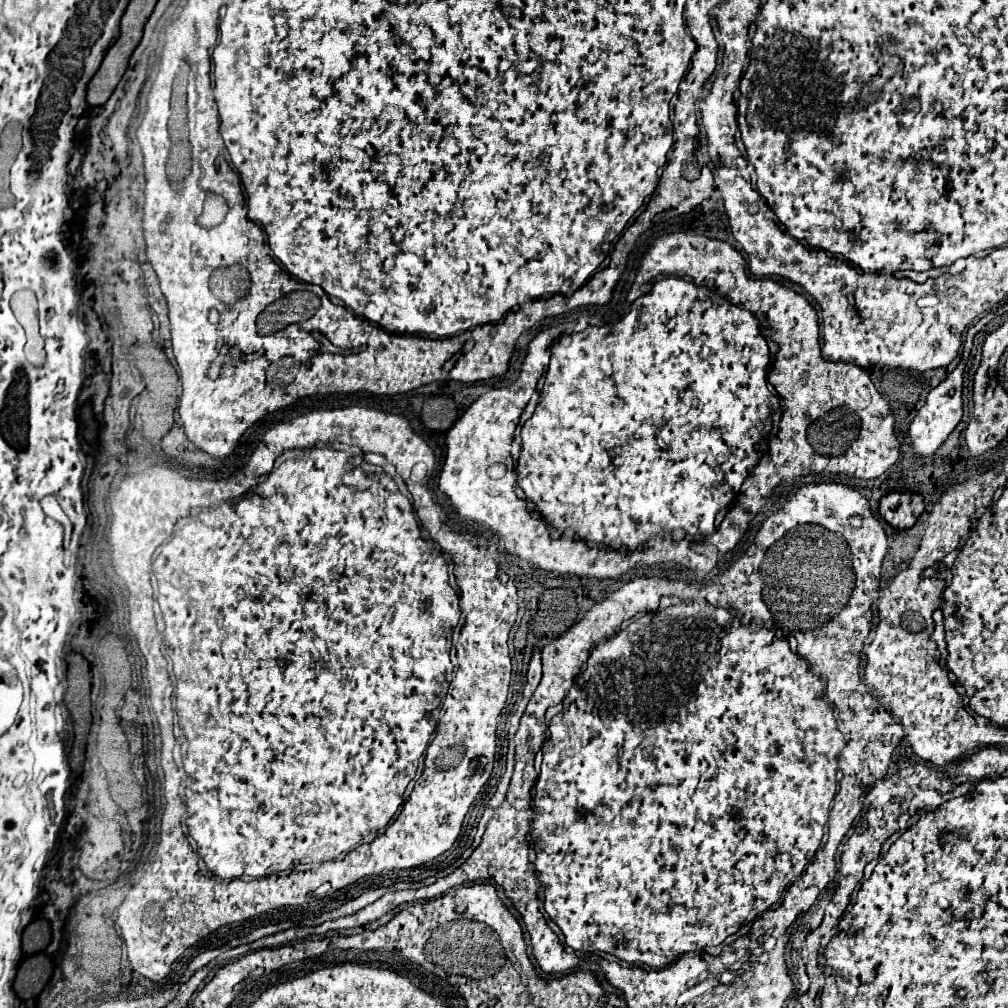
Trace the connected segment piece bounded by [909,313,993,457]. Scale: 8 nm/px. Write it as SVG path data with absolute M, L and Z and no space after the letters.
M988 313L967 330L960 363L947 375L947 379L945 379L943 383L939 383L935 389L929 391L925 405L919 409L917 417L913 419L913 423L911 423L911 427L909 427L909 437L911 437L913 449L915 449L919 455L923 455L923 457L925 457L925 455L933 455L933 453L937 451L937 447L939 447L939 445L949 437L949 433L955 429L955 425L961 421L961 415L963 415L963 372L971 355L975 335L992 319L993 313Z

